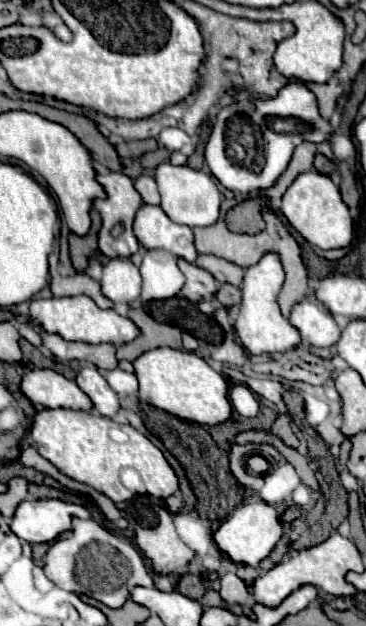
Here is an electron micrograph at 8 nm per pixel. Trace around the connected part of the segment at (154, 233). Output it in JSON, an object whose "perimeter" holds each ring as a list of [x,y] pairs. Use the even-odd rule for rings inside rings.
{"perimeter":[[[140,206],[134,220],[134,234],[138,242],[148,250],[162,248],[172,252],[176,258],[184,258],[186,262],[194,262],[198,256],[192,230],[188,226],[172,222],[160,206]]]}

